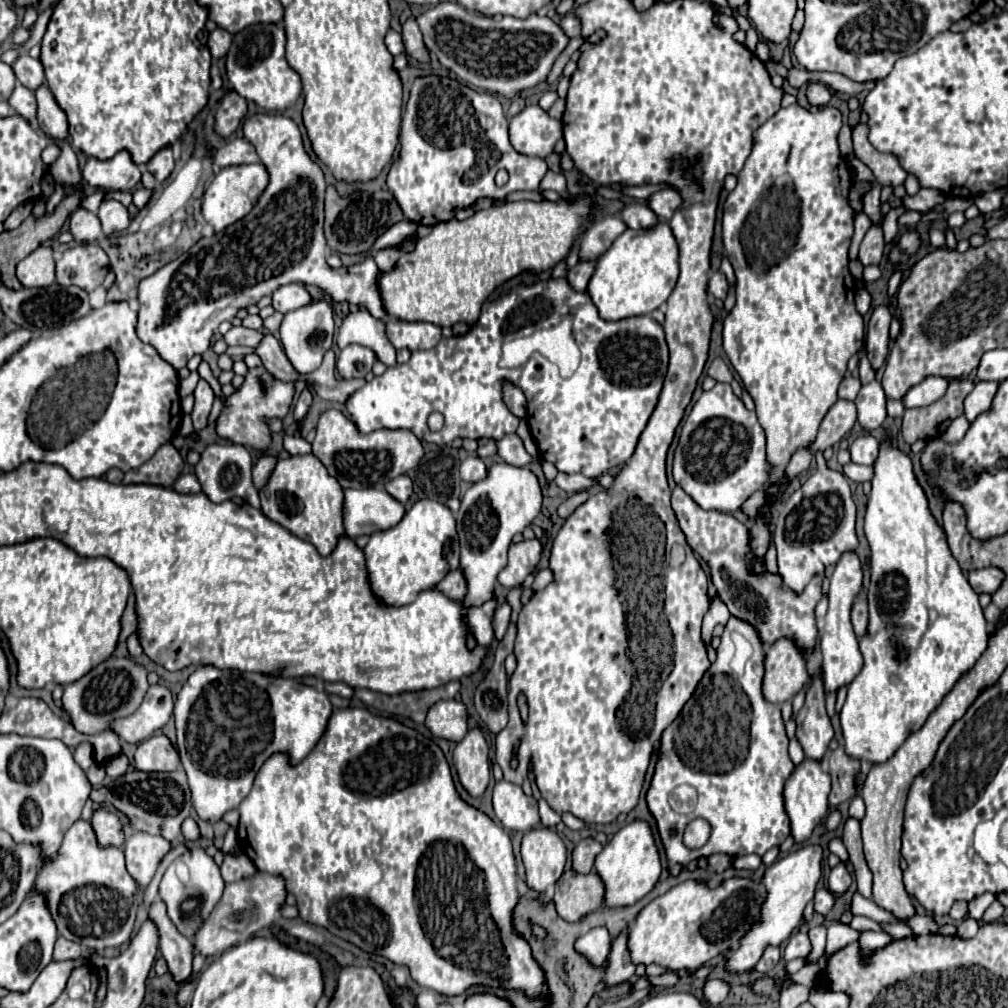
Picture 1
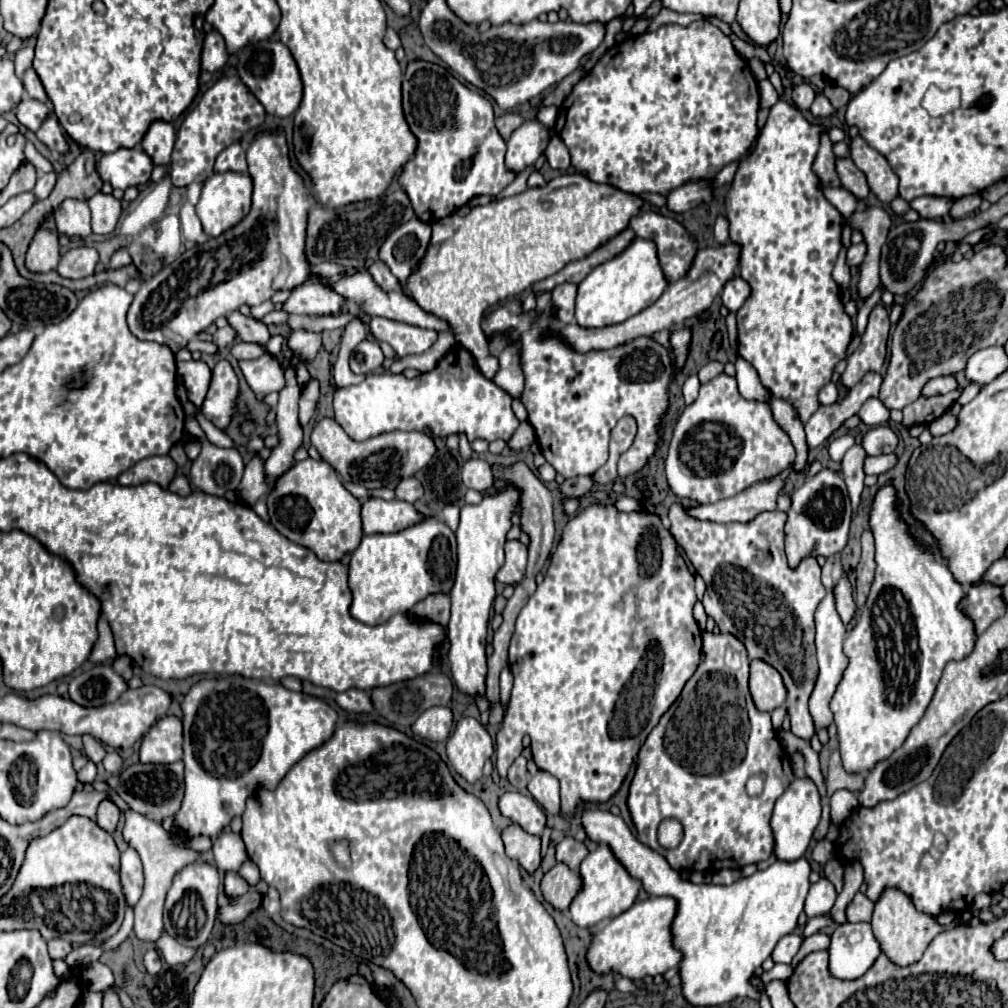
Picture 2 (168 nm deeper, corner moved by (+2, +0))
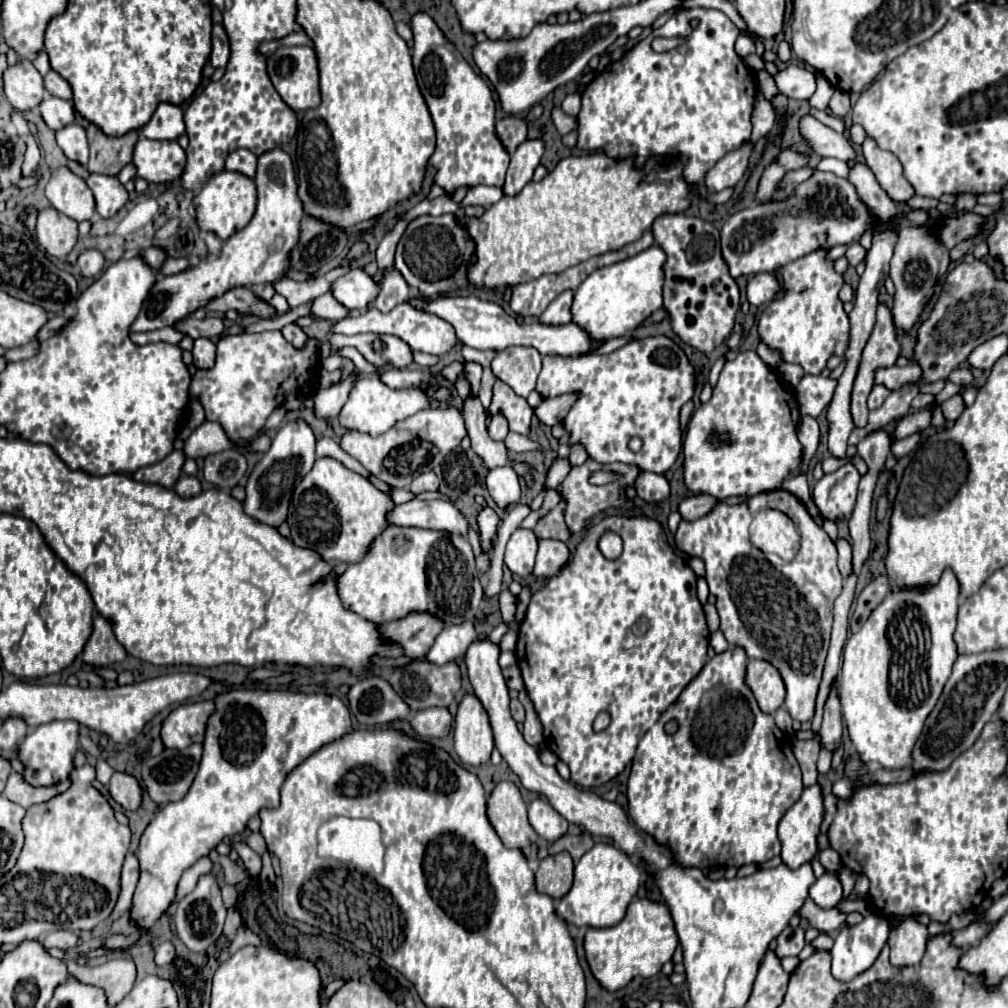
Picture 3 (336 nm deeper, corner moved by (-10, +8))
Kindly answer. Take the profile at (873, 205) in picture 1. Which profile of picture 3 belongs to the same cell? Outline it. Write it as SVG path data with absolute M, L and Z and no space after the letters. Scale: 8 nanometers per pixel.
M804 116L800 120L802 138L810 144L810 148L820 156L834 156L848 164L856 162L856 152L850 140L844 134L830 130L828 126L820 124L814 116Z

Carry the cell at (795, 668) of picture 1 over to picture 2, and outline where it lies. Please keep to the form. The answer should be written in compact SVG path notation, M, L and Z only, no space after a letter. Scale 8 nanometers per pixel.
M762 660L750 662L750 694L760 712L772 712L786 700L786 688L780 674Z

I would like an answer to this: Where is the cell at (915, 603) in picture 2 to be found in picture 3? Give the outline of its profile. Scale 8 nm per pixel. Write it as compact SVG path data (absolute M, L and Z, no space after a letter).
M946 568L938 584L914 588L892 586L886 598L874 608L866 624L846 642L844 664L840 672L840 702L850 740L862 762L878 762L886 770L908 766L912 744L916 744L924 720L938 702L958 658L958 648L954 642L958 606L960 582L956 574Z

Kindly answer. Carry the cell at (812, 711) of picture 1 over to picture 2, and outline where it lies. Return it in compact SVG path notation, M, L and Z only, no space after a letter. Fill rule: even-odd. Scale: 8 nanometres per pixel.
M674 504L670 508L670 532L676 540L676 544L686 552L688 560L696 568L696 572L706 582L704 592L704 608L706 614L714 618L720 632L736 636L748 652L750 660L764 660L766 664L772 664L784 680L786 686L786 712L790 716L792 732L798 738L810 740L816 732L814 720L808 712L808 698L812 694L812 688L818 678L818 664L816 664L816 648L814 648L814 612L820 604L820 600L826 596L826 588L820 582L820 564L816 558L806 556L800 560L796 568L788 566L786 554L784 554L784 524L786 524L786 512L774 510L774 512L760 512L750 522L702 522L696 518L690 518L680 504ZM758 534L766 534L768 538L768 550L772 554L770 562L756 560L756 548L758 548Z

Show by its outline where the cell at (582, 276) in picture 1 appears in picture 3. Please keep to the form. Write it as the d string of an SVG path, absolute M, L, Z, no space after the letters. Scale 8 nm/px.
M564 290L544 310L544 314L540 316L540 322L544 322L544 324L568 324L568 322L572 322L572 312L570 312L572 300L574 300L574 290Z

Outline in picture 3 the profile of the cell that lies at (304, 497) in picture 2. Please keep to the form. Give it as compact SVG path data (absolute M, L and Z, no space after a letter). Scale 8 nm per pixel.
M318 458L292 494L288 526L296 546L316 550L328 562L358 562L370 542L386 528L386 512L392 508L388 494L380 492L366 478L348 470L334 458Z

